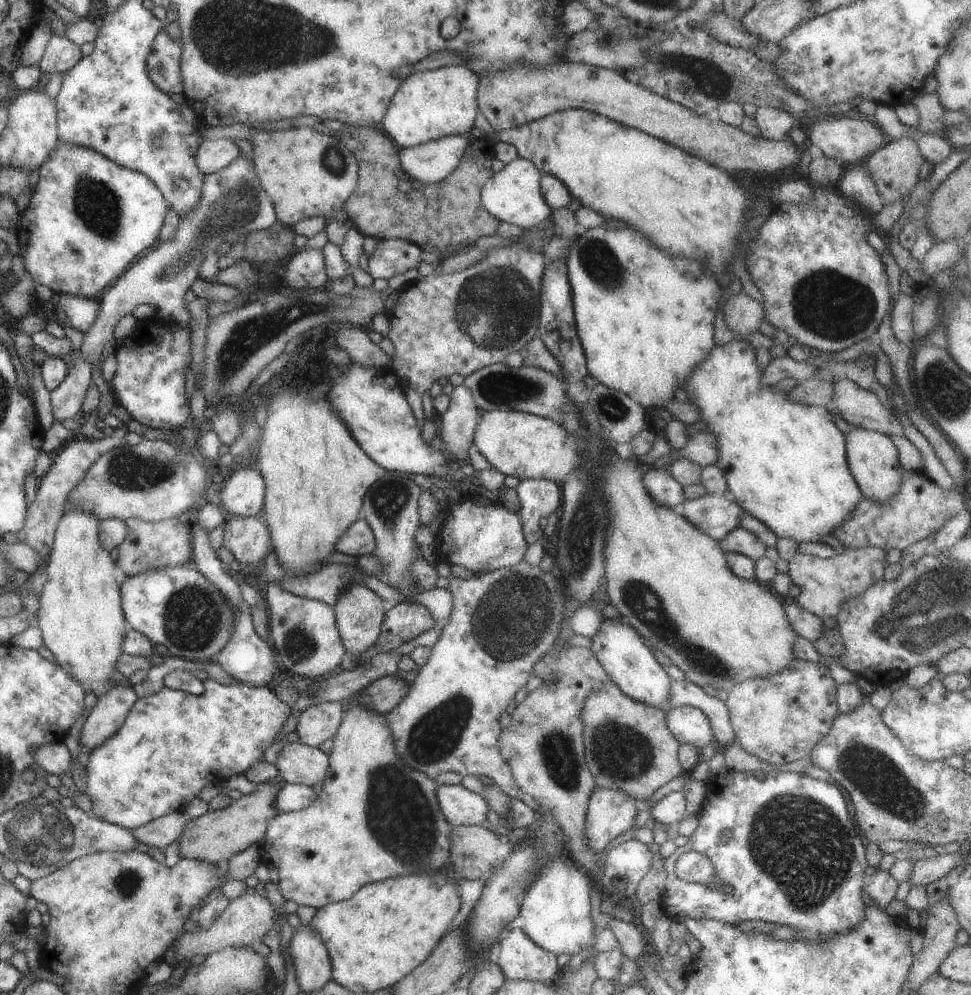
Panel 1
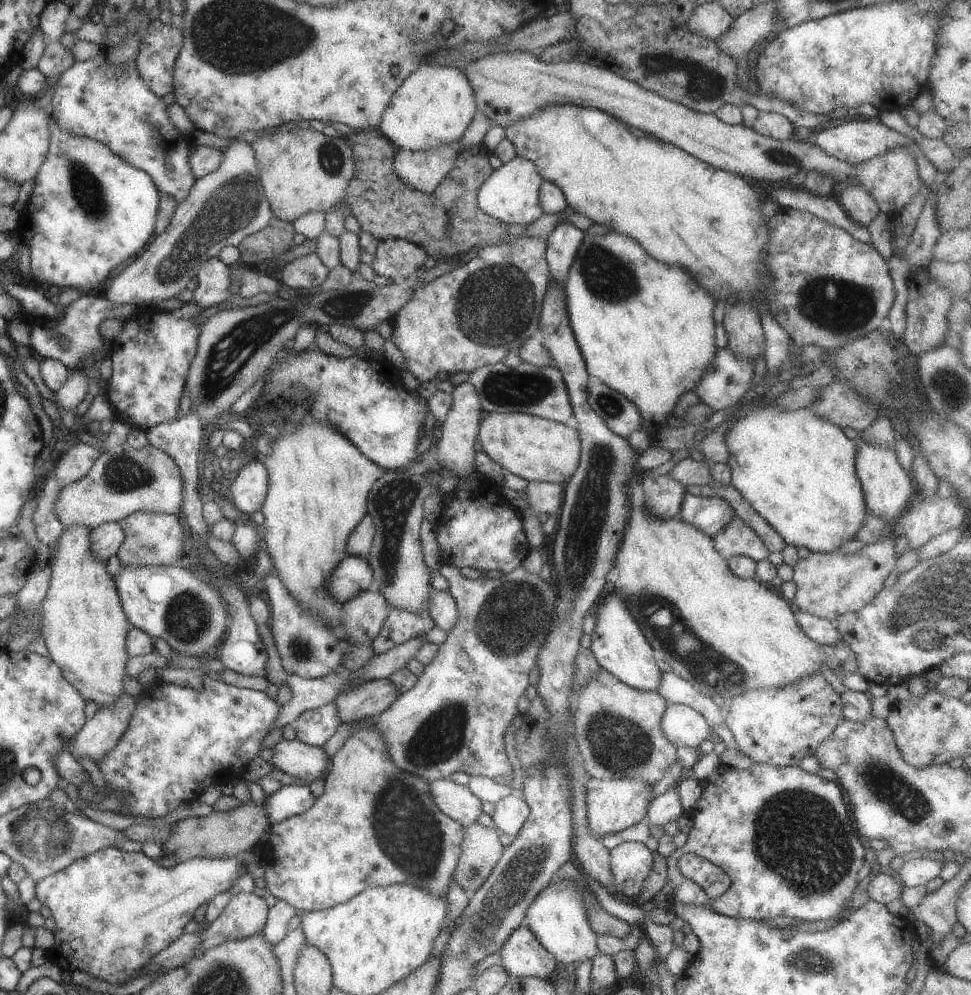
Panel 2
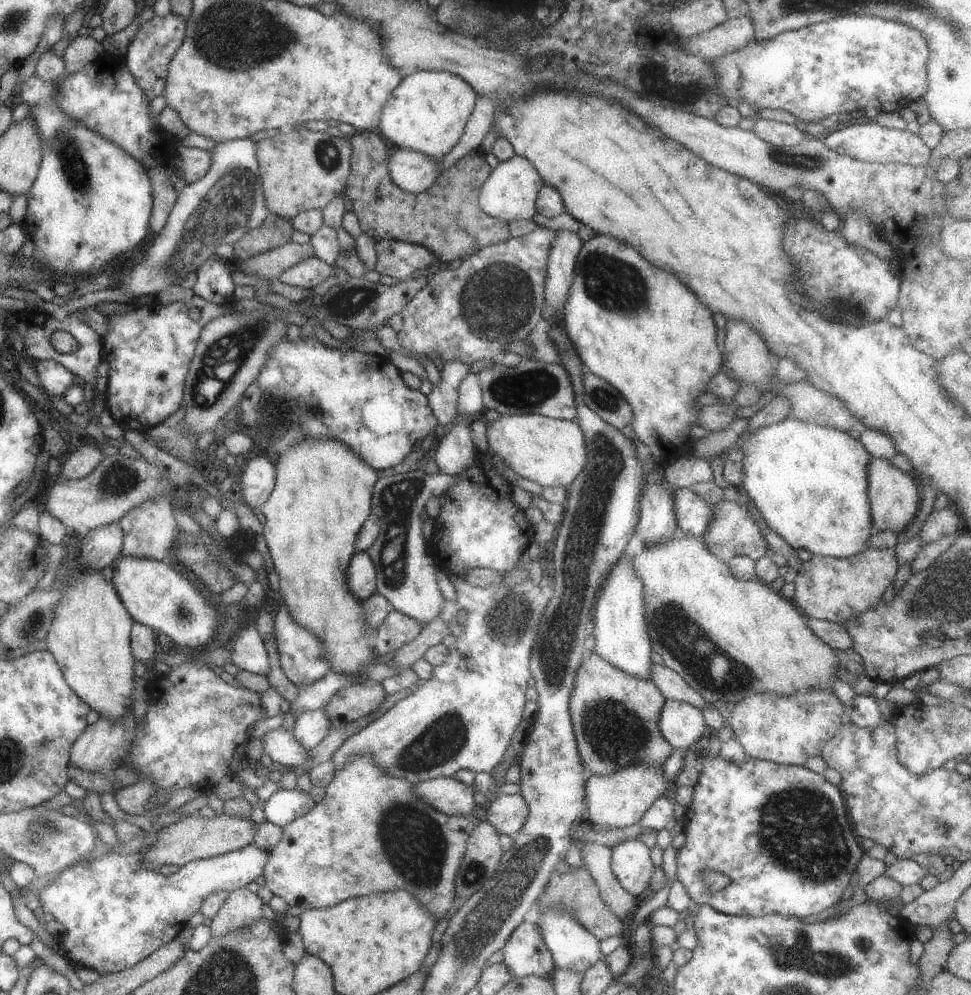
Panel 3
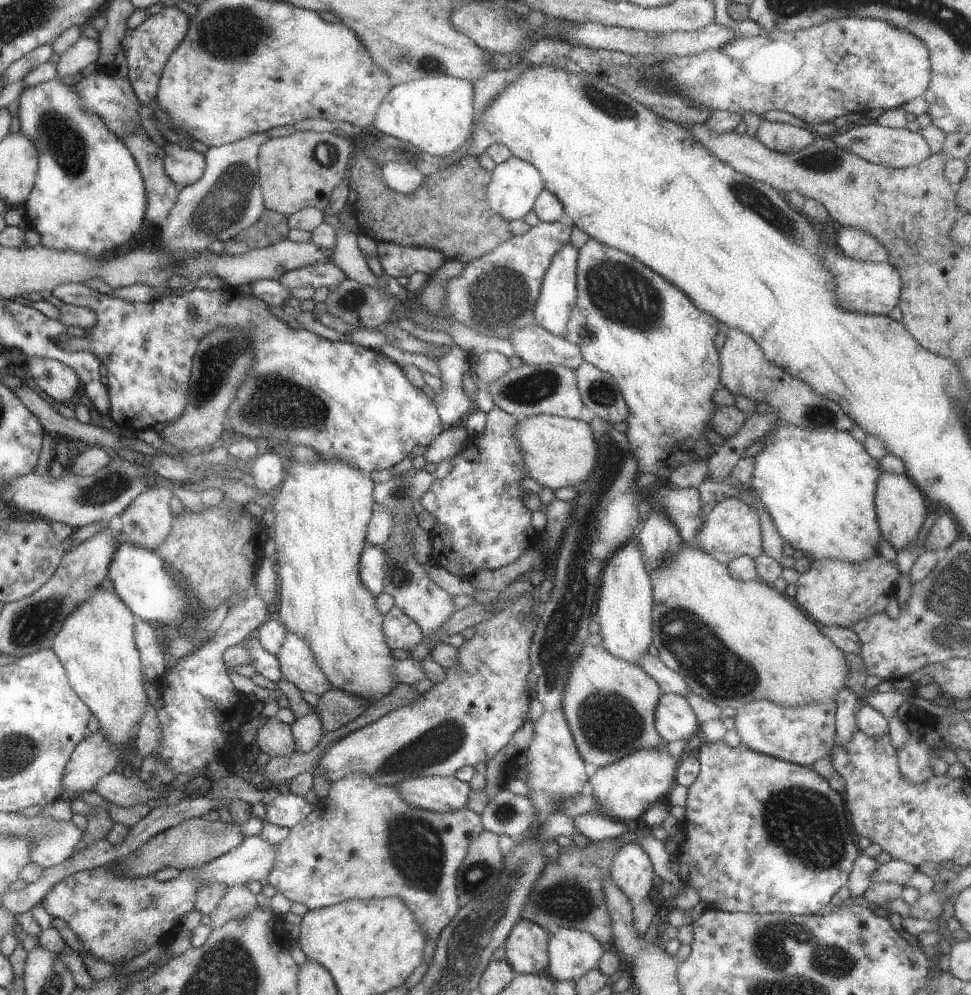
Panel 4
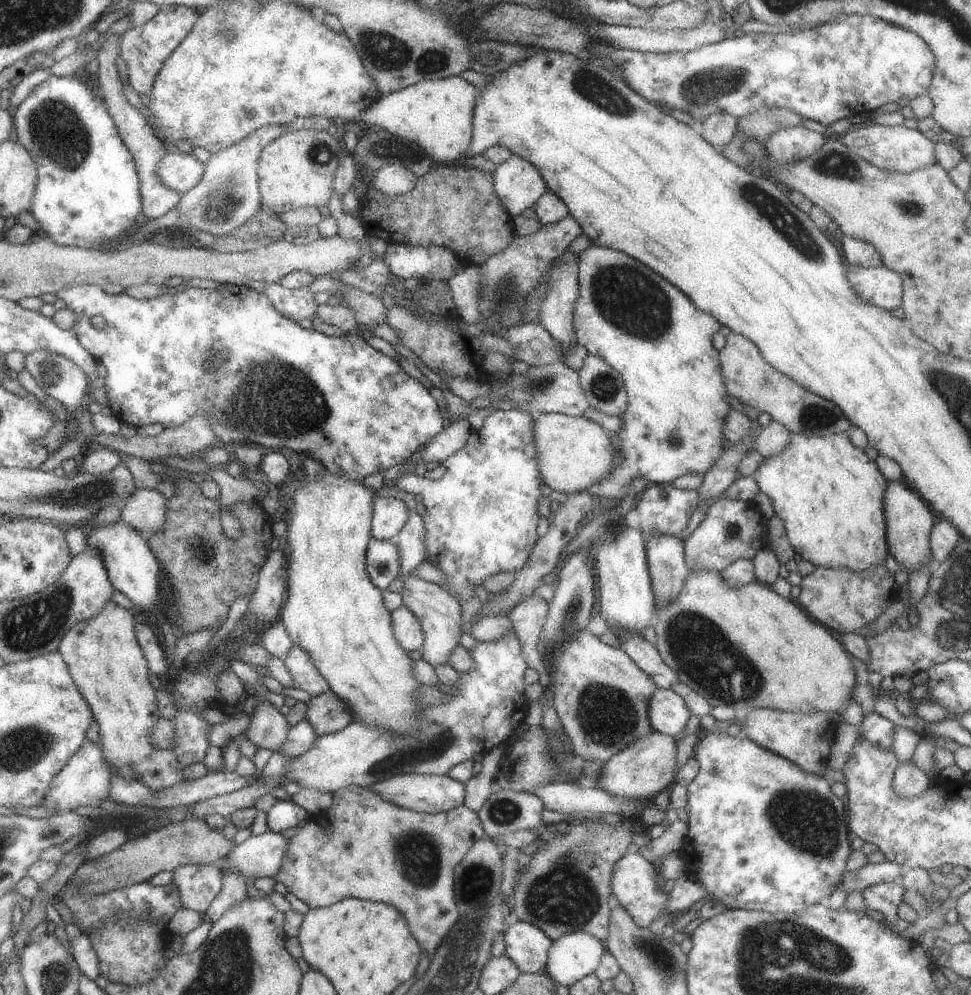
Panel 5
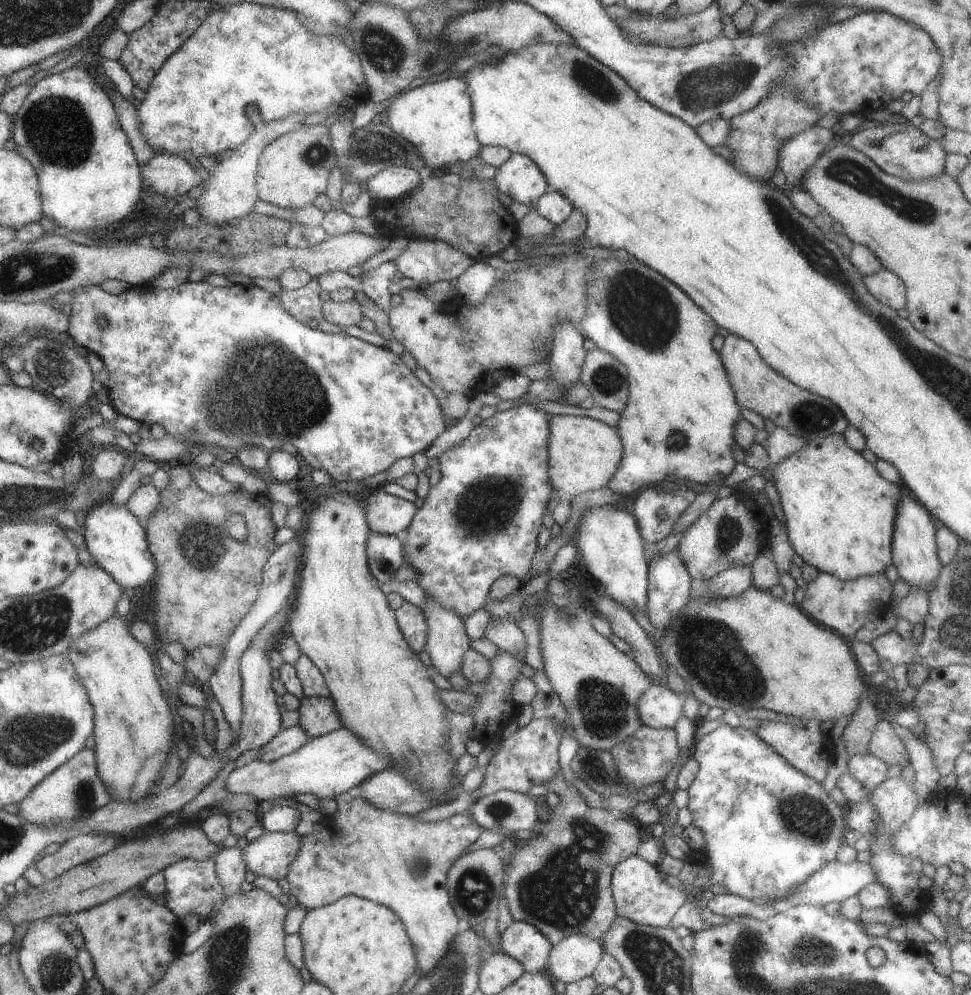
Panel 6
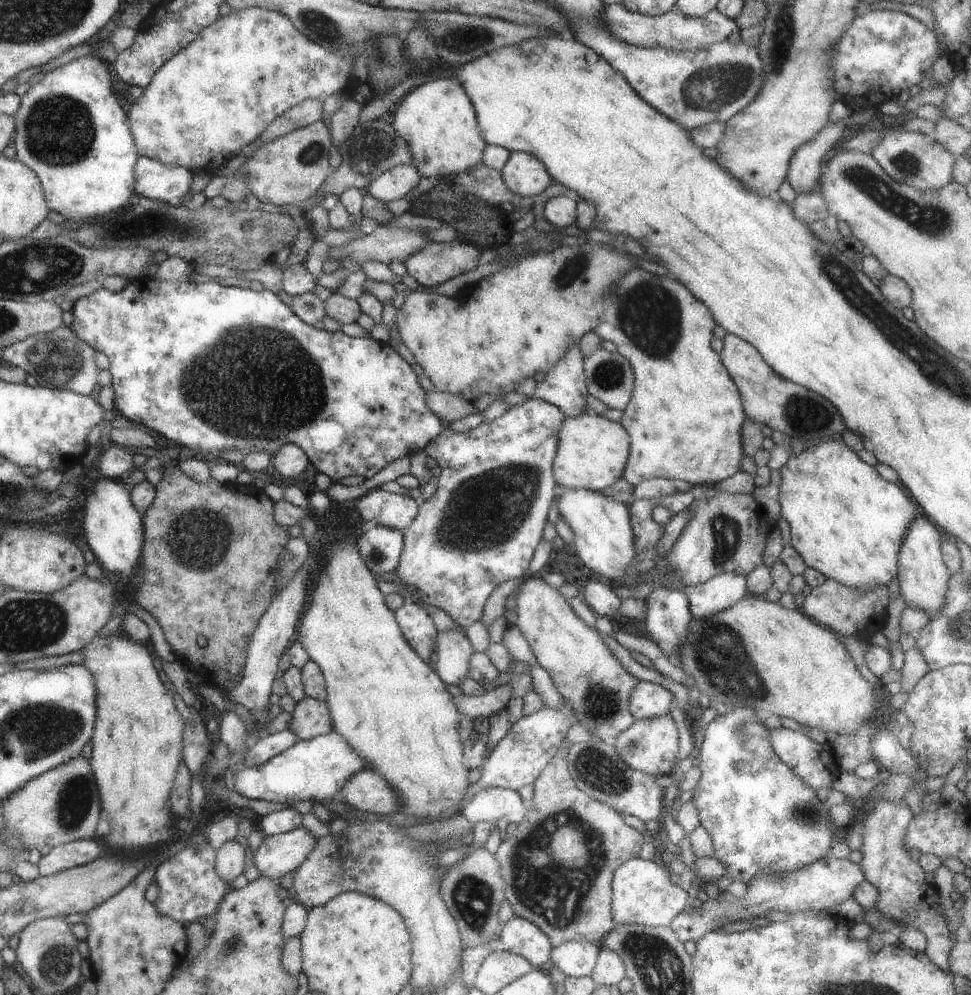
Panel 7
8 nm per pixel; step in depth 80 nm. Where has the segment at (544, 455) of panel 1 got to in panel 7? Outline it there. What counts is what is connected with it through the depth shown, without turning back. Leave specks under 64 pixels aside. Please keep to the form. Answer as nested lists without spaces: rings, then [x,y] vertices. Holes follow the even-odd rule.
[[[601,415],[565,417],[558,430],[558,445],[552,462],[552,475],[559,487],[597,491],[621,478],[629,454],[629,439],[617,421]]]

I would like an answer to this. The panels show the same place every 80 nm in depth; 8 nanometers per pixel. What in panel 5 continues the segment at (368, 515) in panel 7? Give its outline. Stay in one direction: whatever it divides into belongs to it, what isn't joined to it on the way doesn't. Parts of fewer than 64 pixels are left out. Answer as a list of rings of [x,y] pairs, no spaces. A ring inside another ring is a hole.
[[[373,496],[370,516],[370,538],[389,540],[396,534],[409,516],[403,501],[391,497]]]

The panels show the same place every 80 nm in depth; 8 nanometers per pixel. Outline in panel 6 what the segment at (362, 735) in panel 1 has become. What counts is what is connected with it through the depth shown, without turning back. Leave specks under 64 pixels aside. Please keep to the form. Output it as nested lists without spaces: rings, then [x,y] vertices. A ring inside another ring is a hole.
[[[357,786],[338,794],[334,800],[335,813],[324,818],[320,830],[299,836],[300,849],[284,876],[290,886],[289,894],[293,894],[297,904],[307,911],[345,895],[355,895],[390,908],[402,922],[407,938],[414,946],[416,969],[421,976],[427,975],[446,956],[450,942],[457,935],[458,918],[449,904],[445,886],[447,869],[483,829],[471,818],[467,809],[428,823],[414,821],[409,815],[376,809],[359,798]]]

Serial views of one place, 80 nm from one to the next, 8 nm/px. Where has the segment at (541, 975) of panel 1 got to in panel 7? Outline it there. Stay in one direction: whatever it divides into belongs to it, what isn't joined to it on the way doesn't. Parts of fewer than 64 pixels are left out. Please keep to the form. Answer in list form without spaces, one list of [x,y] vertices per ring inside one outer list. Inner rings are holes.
[[[513,915],[499,929],[499,949],[523,957],[532,968],[546,968],[552,946],[536,924]]]

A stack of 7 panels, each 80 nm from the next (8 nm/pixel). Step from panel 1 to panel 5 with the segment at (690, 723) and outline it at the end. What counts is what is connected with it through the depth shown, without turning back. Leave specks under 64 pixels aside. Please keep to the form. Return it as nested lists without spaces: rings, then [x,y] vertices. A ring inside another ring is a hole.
[[[655,688],[648,698],[646,713],[651,730],[673,738],[689,725],[690,712],[671,689]]]

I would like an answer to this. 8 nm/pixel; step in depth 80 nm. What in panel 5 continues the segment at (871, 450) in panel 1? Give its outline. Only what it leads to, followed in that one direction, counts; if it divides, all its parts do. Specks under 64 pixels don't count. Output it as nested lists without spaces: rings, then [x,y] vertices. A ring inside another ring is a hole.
[[[902,480],[886,481],[883,500],[888,554],[895,558],[899,569],[905,568],[909,574],[932,558],[928,536],[934,525],[933,514],[922,498]]]

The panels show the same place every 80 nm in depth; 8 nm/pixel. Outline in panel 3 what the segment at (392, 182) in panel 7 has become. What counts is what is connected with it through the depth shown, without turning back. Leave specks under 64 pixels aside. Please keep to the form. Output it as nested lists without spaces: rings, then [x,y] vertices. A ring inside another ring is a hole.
[[[395,148],[387,160],[387,172],[391,182],[400,190],[416,194],[427,190],[443,170],[439,170],[437,159],[431,156]]]

